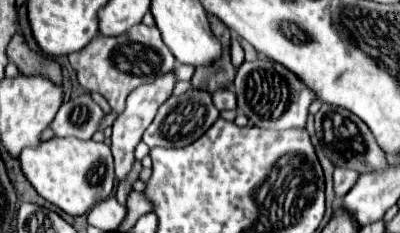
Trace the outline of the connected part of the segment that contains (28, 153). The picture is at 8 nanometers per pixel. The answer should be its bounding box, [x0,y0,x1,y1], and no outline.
[20,137,114,217]

